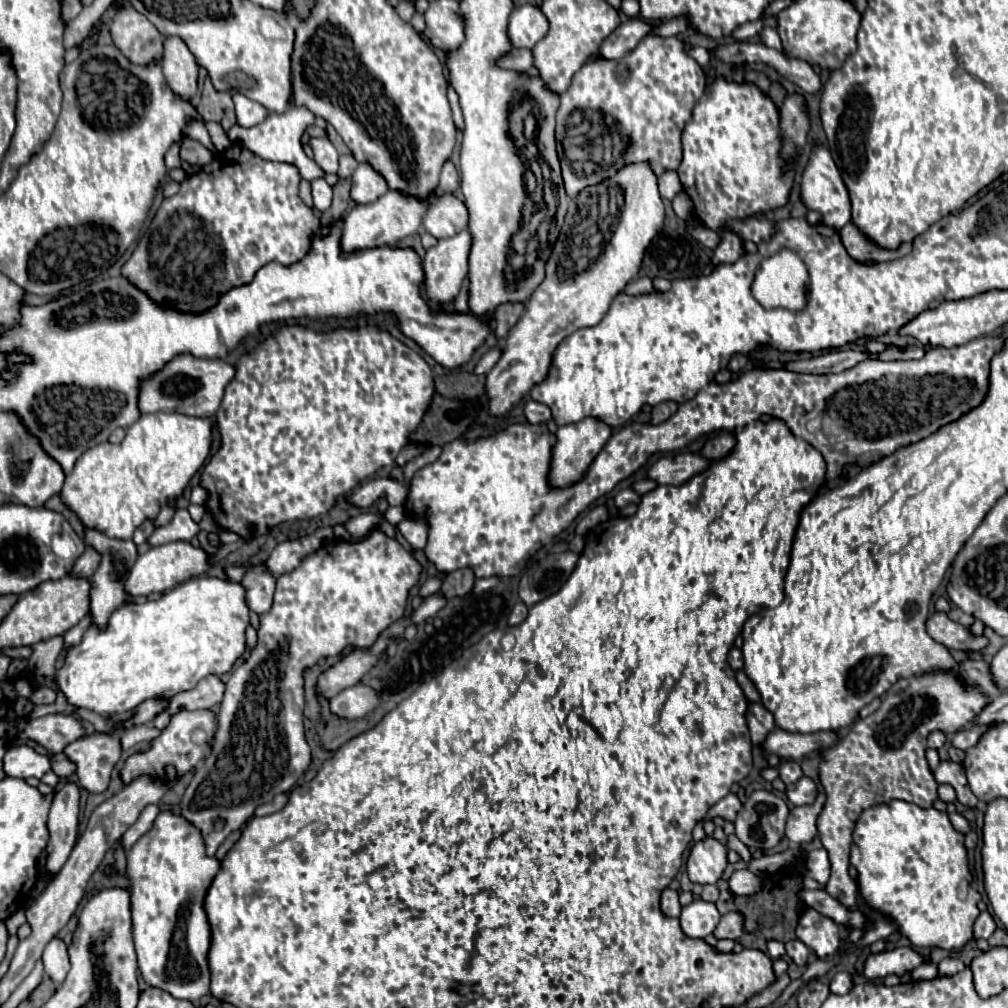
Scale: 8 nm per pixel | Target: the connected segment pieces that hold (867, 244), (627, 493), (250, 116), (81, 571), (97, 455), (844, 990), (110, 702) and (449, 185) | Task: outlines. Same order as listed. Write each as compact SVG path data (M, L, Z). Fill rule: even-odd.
M848 224L840 230L840 240L842 240L842 246L846 248L846 252L858 262L868 260L868 258L878 260L878 262L896 260L896 258L906 256L912 250L910 242L904 242L898 250L882 250L880 246L876 246L868 238L864 238L864 234L860 234L860 230L854 224Z
M632 488L630 490L621 490L618 492L618 496L614 498L614 504L616 504L616 508L624 508L624 506L628 506L630 502L632 504L640 504L640 494L638 492L634 492Z
M234 94L234 106L236 106L236 120L238 120L236 124L242 128L252 128L270 116L268 108L246 98L244 94Z
M86 546L86 552L76 560L76 564L74 564L74 568L72 568L70 574L72 574L72 576L84 576L84 578L90 578L90 576L96 572L100 560L102 560L100 552L94 550L92 546Z
M176 412L142 414L126 430L126 438L120 444L110 442L96 444L76 460L74 470L66 474L64 486L60 490L62 504L70 508L86 528L94 528L106 534L108 538L132 538L134 530L144 520L156 518L158 508L164 506L170 498L178 498L184 492L188 480L204 466L212 444L210 428L212 428L210 418L190 418Z
M838 972L830 982L830 992L832 994L848 994L852 990L852 986L854 986L852 976L848 972Z
M212 576L186 580L176 588L164 592L164 596L158 600L128 604L114 610L104 630L90 624L80 644L72 646L66 652L62 668L56 670L58 692L66 696L68 704L88 708L98 714L132 712L140 702L154 696L172 698L182 690L194 688L198 680L208 674L222 676L228 672L246 648L244 630L248 624L250 618L242 584Z
M446 162L442 168L442 176L440 176L440 184L438 184L438 192L446 194L446 192L456 192L458 190L458 170L454 168L452 162Z

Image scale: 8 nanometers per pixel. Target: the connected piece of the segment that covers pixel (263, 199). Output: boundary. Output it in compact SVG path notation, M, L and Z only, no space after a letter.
M234 142L216 154L208 166L188 176L180 184L178 194L162 202L130 260L122 266L122 276L162 308L170 306L178 312L202 314L214 308L222 294L250 284L262 266L270 262L282 266L300 262L310 252L312 238L320 230L318 212L308 208L298 194L300 180L294 164L264 160Z

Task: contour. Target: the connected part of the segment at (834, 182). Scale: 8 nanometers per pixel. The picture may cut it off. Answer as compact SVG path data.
M814 144L810 150L810 158L808 164L802 172L802 180L800 180L800 200L804 202L804 206L808 210L816 210L822 214L824 224L832 226L834 230L840 230L844 224L850 222L850 198L848 198L848 190L840 178L840 172L828 152L828 148L824 144Z

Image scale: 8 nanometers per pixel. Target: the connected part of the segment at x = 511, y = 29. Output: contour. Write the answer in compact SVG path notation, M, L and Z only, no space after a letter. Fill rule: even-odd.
M538 6L514 8L508 20L508 38L514 48L532 48L548 32L548 20Z

